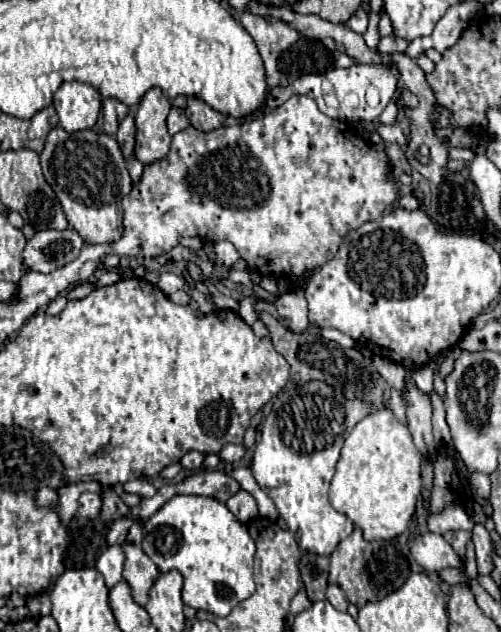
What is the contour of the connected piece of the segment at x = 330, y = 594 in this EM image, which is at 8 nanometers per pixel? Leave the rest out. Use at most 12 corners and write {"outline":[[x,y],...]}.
{"outline":[[330,584],[326,600],[336,610],[346,610],[348,600],[340,586]]}

